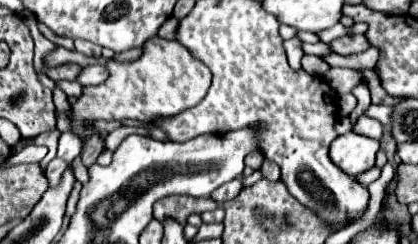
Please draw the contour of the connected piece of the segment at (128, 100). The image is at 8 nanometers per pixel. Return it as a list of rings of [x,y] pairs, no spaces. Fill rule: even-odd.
[[[149,38],[143,44],[143,54],[137,60],[131,62],[117,62],[117,60],[109,60],[107,62],[107,72],[109,78],[99,84],[99,86],[85,86],[81,98],[73,104],[73,130],[77,134],[83,136],[91,136],[91,130],[83,130],[81,126],[85,122],[91,120],[123,120],[123,118],[131,118],[131,120],[139,120],[139,122],[149,122],[155,116],[173,116],[179,114],[191,106],[195,106],[207,92],[209,84],[211,84],[211,72],[209,68],[205,68],[205,64],[201,64],[197,58],[193,58],[187,48],[183,48],[179,42],[173,40],[165,40],[165,38]]]

